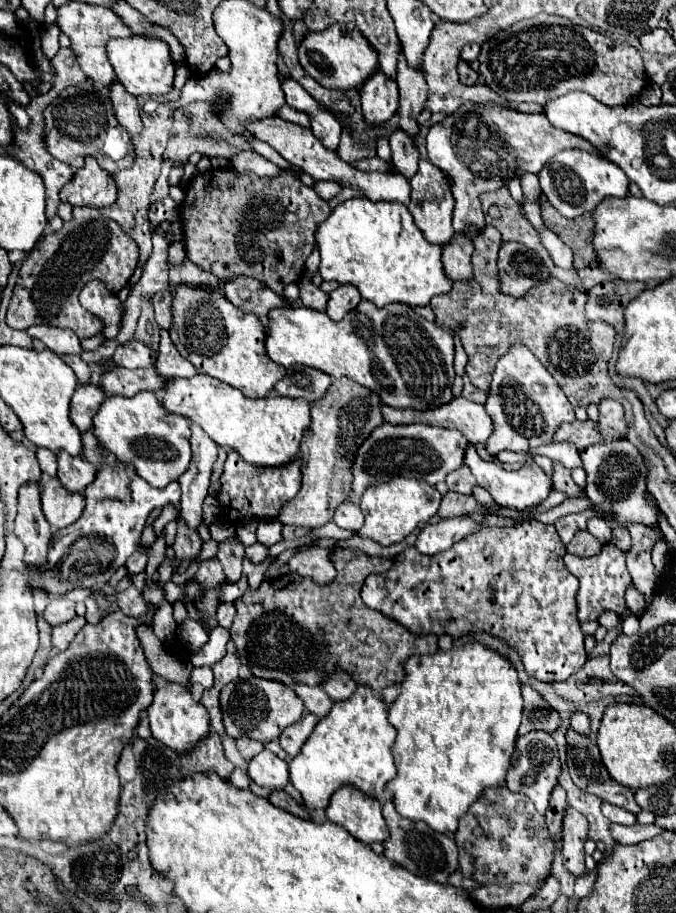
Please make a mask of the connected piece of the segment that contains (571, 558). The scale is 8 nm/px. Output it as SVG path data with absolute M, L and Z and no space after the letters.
M606 543L602 547L602 551L594 557L576 557L576 555L564 555L564 563L566 569L580 581L580 589L576 595L578 601L578 621L598 621L598 617L604 611L614 611L618 615L626 613L626 601L624 601L624 593L632 583L632 577L626 569L624 563L624 551L620 551L614 543Z

